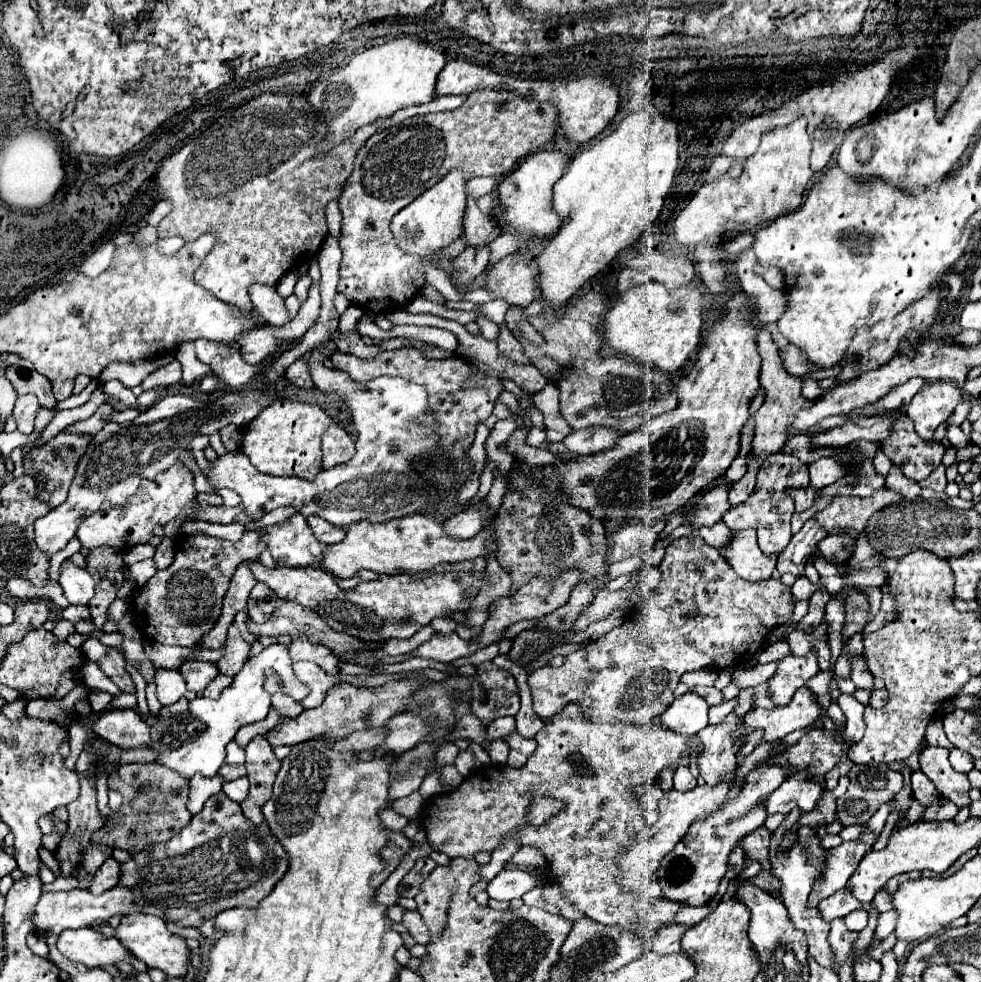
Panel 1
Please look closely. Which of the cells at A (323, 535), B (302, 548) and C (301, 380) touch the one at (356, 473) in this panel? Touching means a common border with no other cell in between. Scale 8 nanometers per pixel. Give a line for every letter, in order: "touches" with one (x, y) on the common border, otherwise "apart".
A: touches (328, 521)
B: touches (301, 515)
C: touches (309, 376)

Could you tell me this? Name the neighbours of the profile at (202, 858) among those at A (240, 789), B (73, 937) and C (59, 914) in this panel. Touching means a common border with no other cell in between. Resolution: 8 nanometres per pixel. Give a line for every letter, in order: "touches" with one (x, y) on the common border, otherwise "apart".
A: touches (229, 797)
B: apart
C: touches (131, 894)

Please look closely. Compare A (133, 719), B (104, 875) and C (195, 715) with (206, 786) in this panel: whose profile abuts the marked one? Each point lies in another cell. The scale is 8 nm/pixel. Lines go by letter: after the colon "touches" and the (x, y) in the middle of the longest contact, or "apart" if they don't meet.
A: apart
B: apart
C: touches (202, 776)

